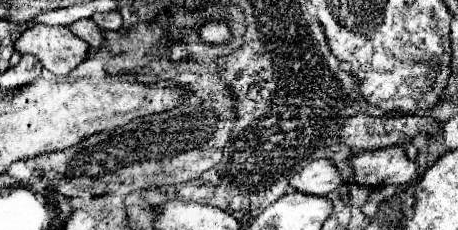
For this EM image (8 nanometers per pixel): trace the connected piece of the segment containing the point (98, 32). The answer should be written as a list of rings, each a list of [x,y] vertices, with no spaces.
[[[91,18],[77,20],[77,22],[73,22],[69,28],[71,28],[73,34],[77,34],[77,36],[83,38],[85,42],[89,42],[91,48],[99,48],[99,46],[103,46],[103,42],[105,42],[103,30],[101,30]]]

